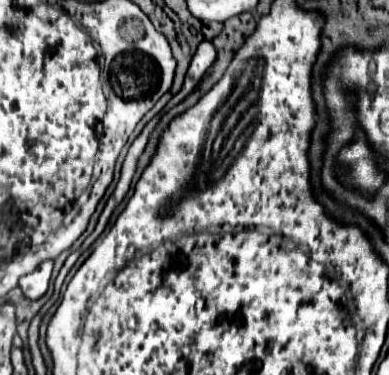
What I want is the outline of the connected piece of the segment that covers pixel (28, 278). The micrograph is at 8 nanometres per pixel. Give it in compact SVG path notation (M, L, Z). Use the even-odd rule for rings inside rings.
M45 260L41 262L31 274L25 274L21 280L19 280L19 286L23 290L23 294L31 300L37 300L41 298L47 288L49 288L49 280L51 280L51 270L53 270L53 262L51 260Z

